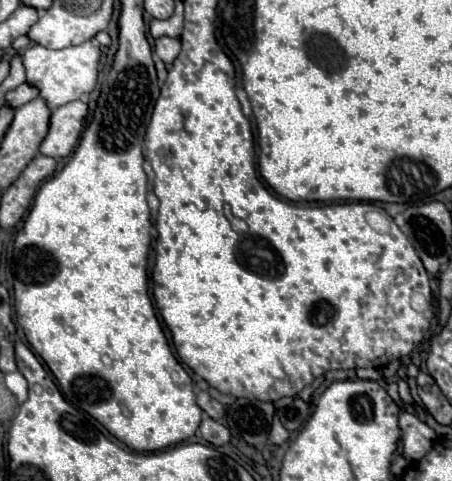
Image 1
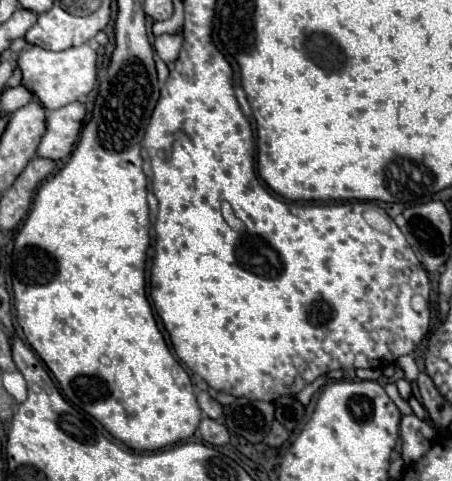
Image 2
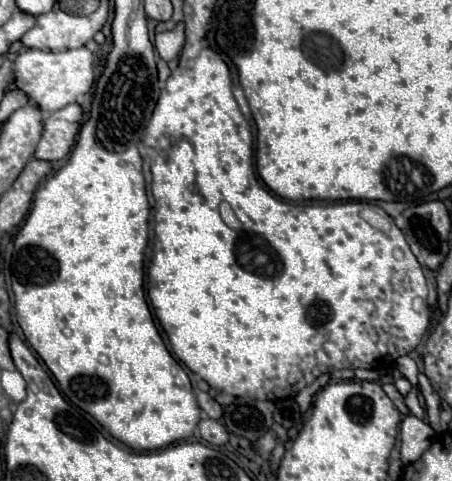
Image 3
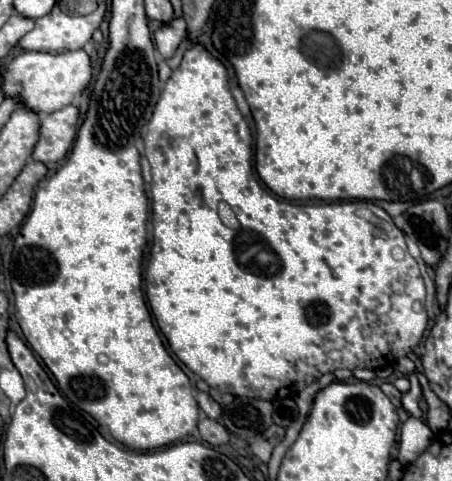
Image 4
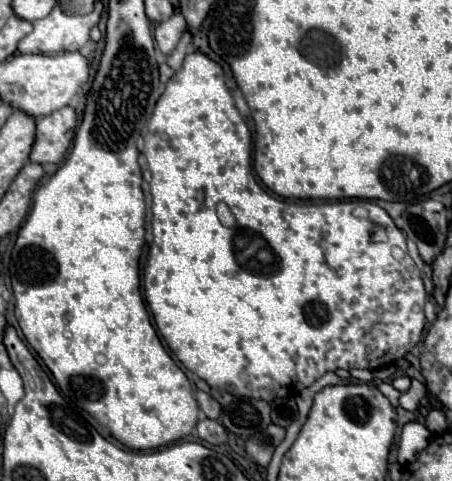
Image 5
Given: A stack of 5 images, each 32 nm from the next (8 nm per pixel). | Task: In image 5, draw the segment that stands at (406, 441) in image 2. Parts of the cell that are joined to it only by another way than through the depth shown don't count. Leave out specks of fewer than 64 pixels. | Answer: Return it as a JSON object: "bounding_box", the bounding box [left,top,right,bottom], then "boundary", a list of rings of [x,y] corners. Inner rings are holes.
{"bounding_box":[398,422,430,464],"boundary":[[[408,422],[402,430],[400,448],[398,448],[398,462],[410,464],[416,460],[418,452],[422,452],[430,442],[430,432],[426,426],[418,422]]]}

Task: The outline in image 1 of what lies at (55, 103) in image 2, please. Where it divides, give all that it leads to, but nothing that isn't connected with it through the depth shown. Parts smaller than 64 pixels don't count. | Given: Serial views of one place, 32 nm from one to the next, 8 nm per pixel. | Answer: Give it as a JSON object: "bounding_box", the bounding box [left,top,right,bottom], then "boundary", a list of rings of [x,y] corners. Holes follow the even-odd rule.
{"bounding_box":[22,42,100,110],"boundary":[[[90,42],[62,48],[62,50],[48,50],[44,46],[32,46],[22,52],[26,82],[38,88],[40,98],[48,104],[50,110],[64,106],[72,100],[78,100],[94,90],[96,80],[98,80],[98,58],[100,58],[100,50],[92,46]]]}

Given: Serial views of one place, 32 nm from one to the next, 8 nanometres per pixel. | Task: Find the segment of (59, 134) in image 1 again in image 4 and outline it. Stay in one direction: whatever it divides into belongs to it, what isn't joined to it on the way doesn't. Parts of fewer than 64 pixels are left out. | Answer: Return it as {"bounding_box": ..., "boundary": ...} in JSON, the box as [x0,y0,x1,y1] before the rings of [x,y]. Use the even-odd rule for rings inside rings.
{"bounding_box":[32,106,78,162],"boundary":[[[64,106],[52,114],[40,118],[40,138],[34,146],[32,158],[36,162],[60,162],[78,132],[78,108]]]}

